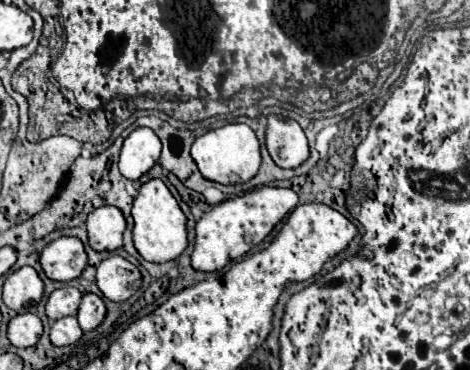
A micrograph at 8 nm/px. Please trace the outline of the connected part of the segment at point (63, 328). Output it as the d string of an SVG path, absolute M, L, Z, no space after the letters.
M65 316L65 318L55 320L51 326L51 332L49 332L49 340L53 346L75 344L81 336L83 336L83 330L79 328L75 316Z

